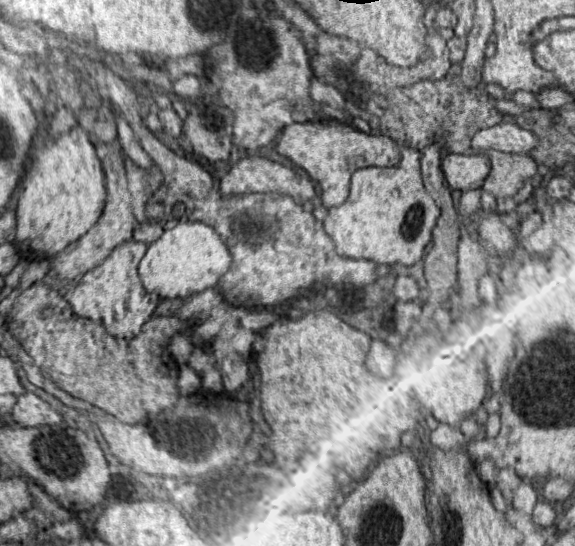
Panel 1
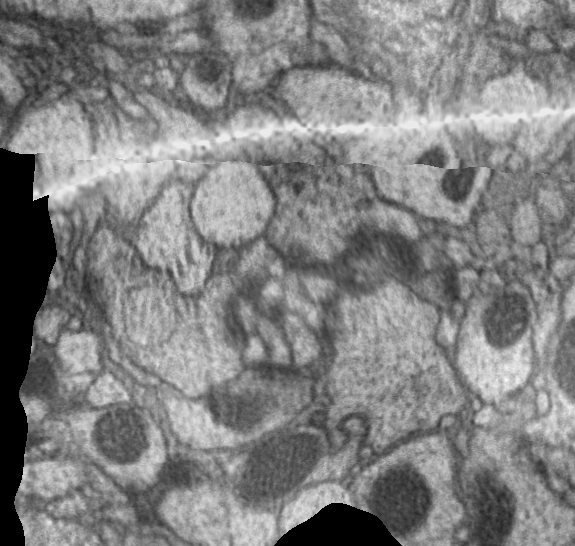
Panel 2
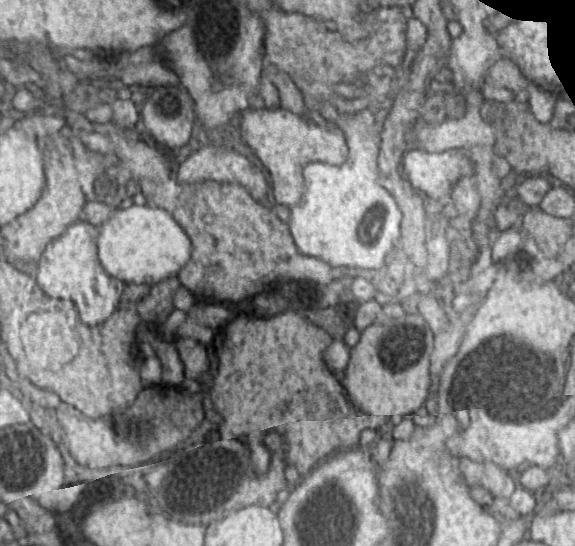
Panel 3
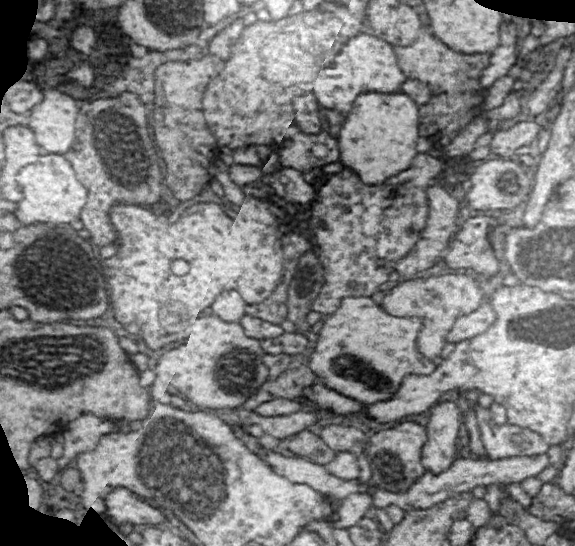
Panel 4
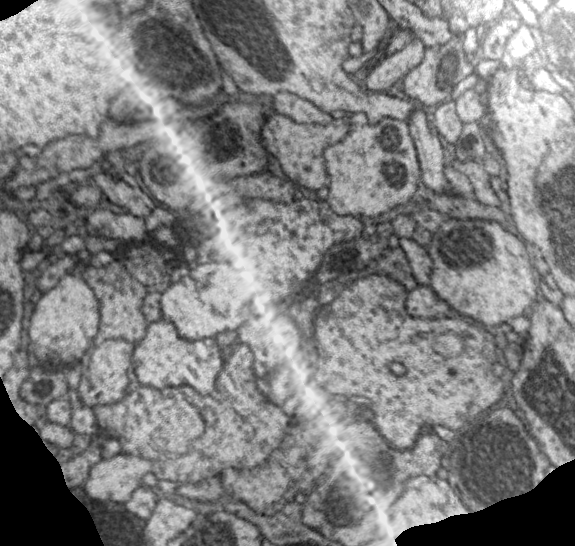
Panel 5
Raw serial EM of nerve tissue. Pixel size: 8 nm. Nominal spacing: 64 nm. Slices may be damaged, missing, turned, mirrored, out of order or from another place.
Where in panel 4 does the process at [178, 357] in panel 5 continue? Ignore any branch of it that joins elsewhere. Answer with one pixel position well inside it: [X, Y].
[366, 63]

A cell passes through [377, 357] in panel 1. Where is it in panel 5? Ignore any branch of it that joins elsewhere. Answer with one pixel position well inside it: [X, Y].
[422, 302]

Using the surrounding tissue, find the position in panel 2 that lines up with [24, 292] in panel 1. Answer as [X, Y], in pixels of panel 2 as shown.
[93, 236]

